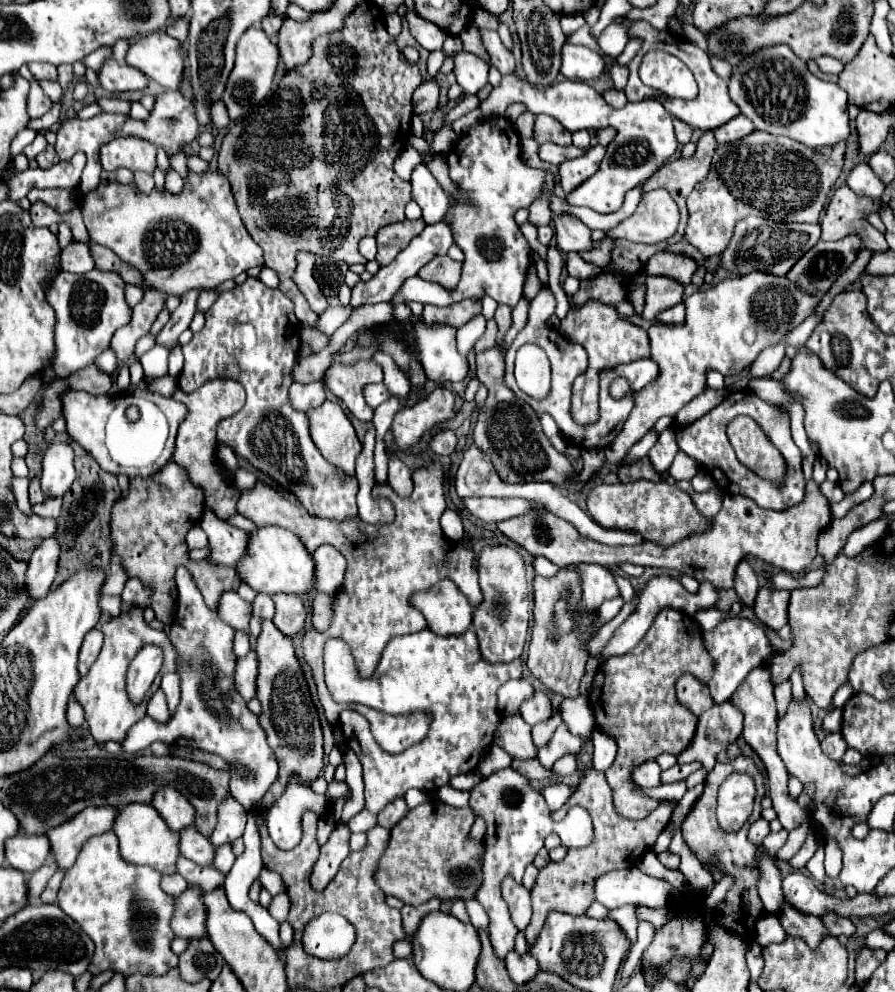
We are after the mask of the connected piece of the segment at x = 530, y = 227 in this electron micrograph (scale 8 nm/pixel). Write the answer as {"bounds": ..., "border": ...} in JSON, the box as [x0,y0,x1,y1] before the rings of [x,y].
{"bounds":[520,222,546,258],"border":[[[524,222],[524,224],[520,224],[520,230],[522,230],[522,234],[524,234],[524,238],[530,242],[530,246],[532,246],[532,250],[536,250],[542,258],[546,258],[546,246],[542,246],[540,242],[538,242],[538,238],[536,238],[536,226],[532,224],[532,222]]]}

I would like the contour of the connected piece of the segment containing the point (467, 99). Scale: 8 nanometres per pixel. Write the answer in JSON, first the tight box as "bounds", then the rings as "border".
{"bounds":[443,94,480,126],"border":[[[464,94],[461,97],[459,103],[454,108],[452,108],[445,116],[443,125],[447,126],[451,124],[452,121],[456,119],[456,117],[461,117],[467,114],[468,112],[478,107],[479,104],[480,100],[477,95]]]}

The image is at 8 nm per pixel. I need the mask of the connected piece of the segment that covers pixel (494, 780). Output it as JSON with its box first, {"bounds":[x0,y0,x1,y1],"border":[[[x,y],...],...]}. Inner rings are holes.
{"bounds":[470,768,594,960],"border":[[[504,768],[488,778],[482,778],[482,782],[470,790],[470,808],[476,812],[476,816],[480,814],[486,820],[486,836],[484,836],[486,854],[482,858],[484,880],[476,894],[476,900],[486,908],[490,916],[490,928],[488,928],[490,944],[498,954],[498,958],[504,960],[506,954],[514,950],[518,928],[514,926],[508,912],[508,904],[502,898],[502,890],[500,890],[502,880],[506,876],[512,876],[516,882],[522,882],[524,868],[534,860],[548,834],[556,832],[562,838],[562,844],[566,848],[586,848],[594,840],[594,826],[588,810],[580,806],[570,808],[564,820],[554,822],[550,818],[550,810],[546,806],[544,796],[532,790],[528,786],[528,780],[518,772],[514,772],[512,768]],[[504,790],[512,790],[512,794],[504,796]]]}

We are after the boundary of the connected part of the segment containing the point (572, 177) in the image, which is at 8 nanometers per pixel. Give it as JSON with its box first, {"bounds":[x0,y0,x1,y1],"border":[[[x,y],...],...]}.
{"bounds":[560,144,606,192],"border":[[[596,144],[586,156],[582,156],[578,160],[566,160],[560,166],[560,184],[562,184],[564,192],[574,190],[576,186],[580,186],[580,182],[584,182],[588,176],[592,176],[598,170],[604,154],[606,154],[606,148]]]}

